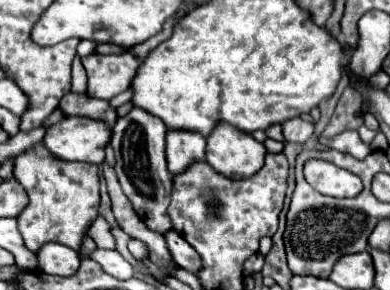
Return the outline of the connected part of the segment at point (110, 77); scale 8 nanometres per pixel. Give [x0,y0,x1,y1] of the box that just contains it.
[82,18,174,100]

